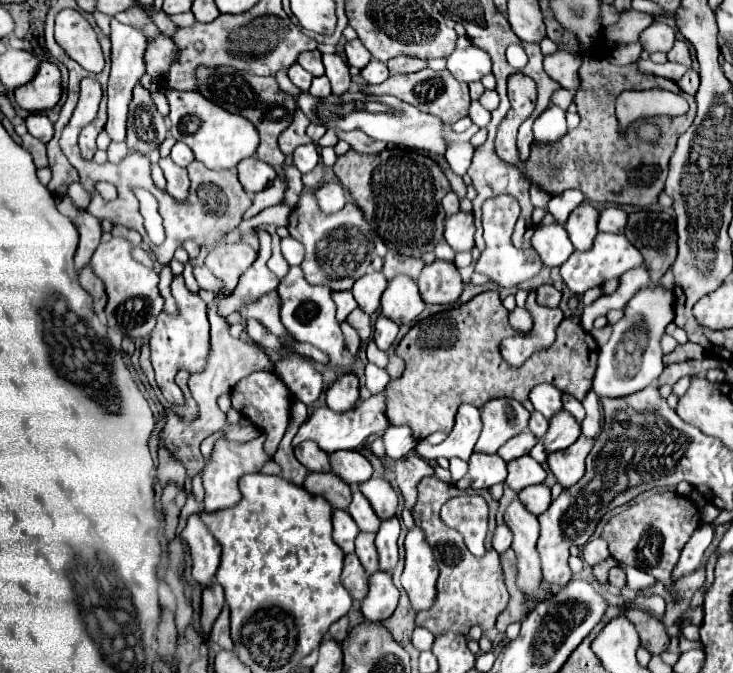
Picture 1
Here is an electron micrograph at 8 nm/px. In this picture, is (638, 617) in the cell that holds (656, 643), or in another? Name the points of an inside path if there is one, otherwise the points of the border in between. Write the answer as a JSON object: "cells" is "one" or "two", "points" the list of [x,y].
{"cells":"one","points":[[650,628]]}

